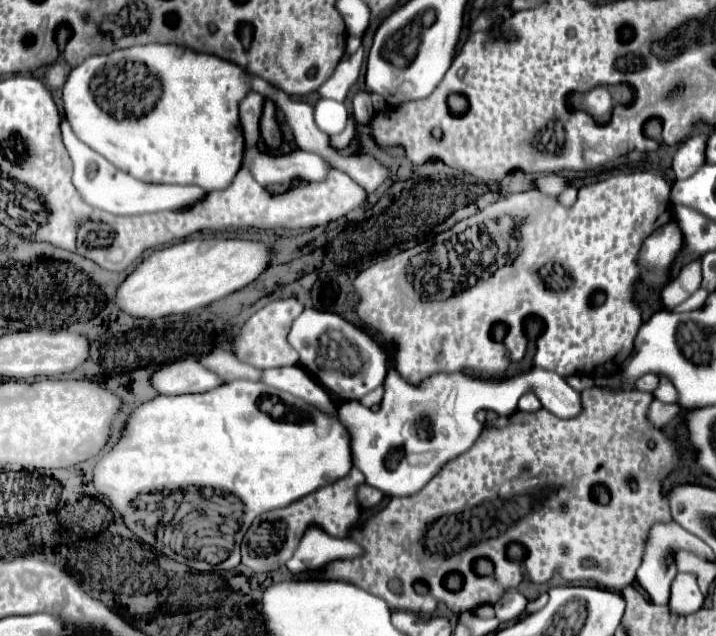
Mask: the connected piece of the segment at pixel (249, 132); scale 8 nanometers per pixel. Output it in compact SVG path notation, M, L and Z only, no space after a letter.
M250 91L242 101L240 101L240 123L244 129L244 137L250 143L258 143L259 122L263 111L264 99L260 93Z

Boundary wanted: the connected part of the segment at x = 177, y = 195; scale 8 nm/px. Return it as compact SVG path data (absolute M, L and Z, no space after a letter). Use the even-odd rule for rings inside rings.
M62 121L62 139L64 145L72 157L74 163L74 175L72 183L82 195L82 199L102 211L108 211L112 215L140 215L140 213L156 213L162 209L182 209L188 205L194 205L198 197L204 197L204 189L198 185L162 185L162 183L146 183L140 179L134 179L122 169L116 169L108 159L104 159L100 153L92 151L88 145L84 145L70 129L68 121Z

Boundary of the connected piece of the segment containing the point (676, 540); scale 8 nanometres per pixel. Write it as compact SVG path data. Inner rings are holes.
M668 521L668 523L654 523L650 527L650 533L648 533L648 539L646 539L646 549L644 549L644 557L642 557L642 565L638 569L638 581L640 585L650 593L652 601L654 603L660 603L660 605L666 605L668 599L670 599L670 583L672 579L676 577L676 555L680 551L688 551L684 549L684 535L686 533L688 537L692 537L692 533L688 533L686 529L682 529L676 521Z

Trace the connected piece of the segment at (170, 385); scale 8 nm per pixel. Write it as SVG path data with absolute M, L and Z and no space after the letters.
M194 357L172 361L162 365L150 375L150 385L160 395L182 395L182 393L202 393L222 385L222 381L204 369Z

